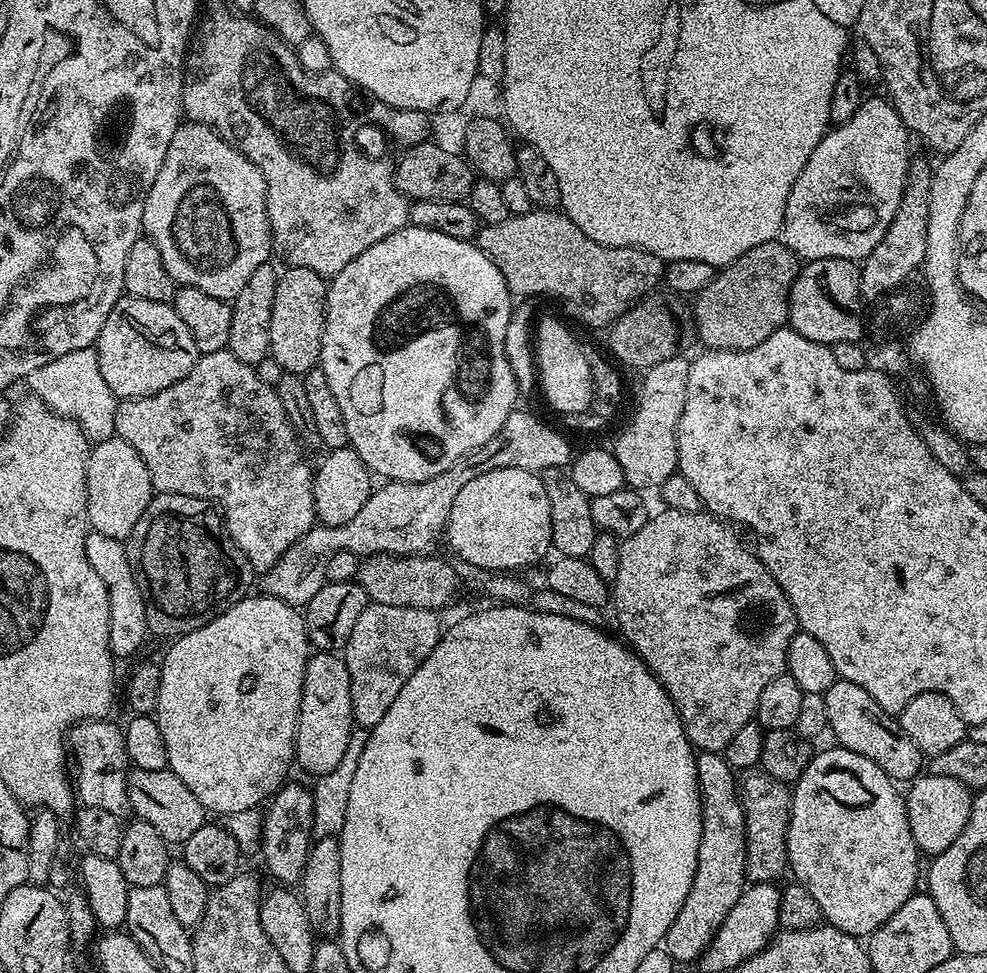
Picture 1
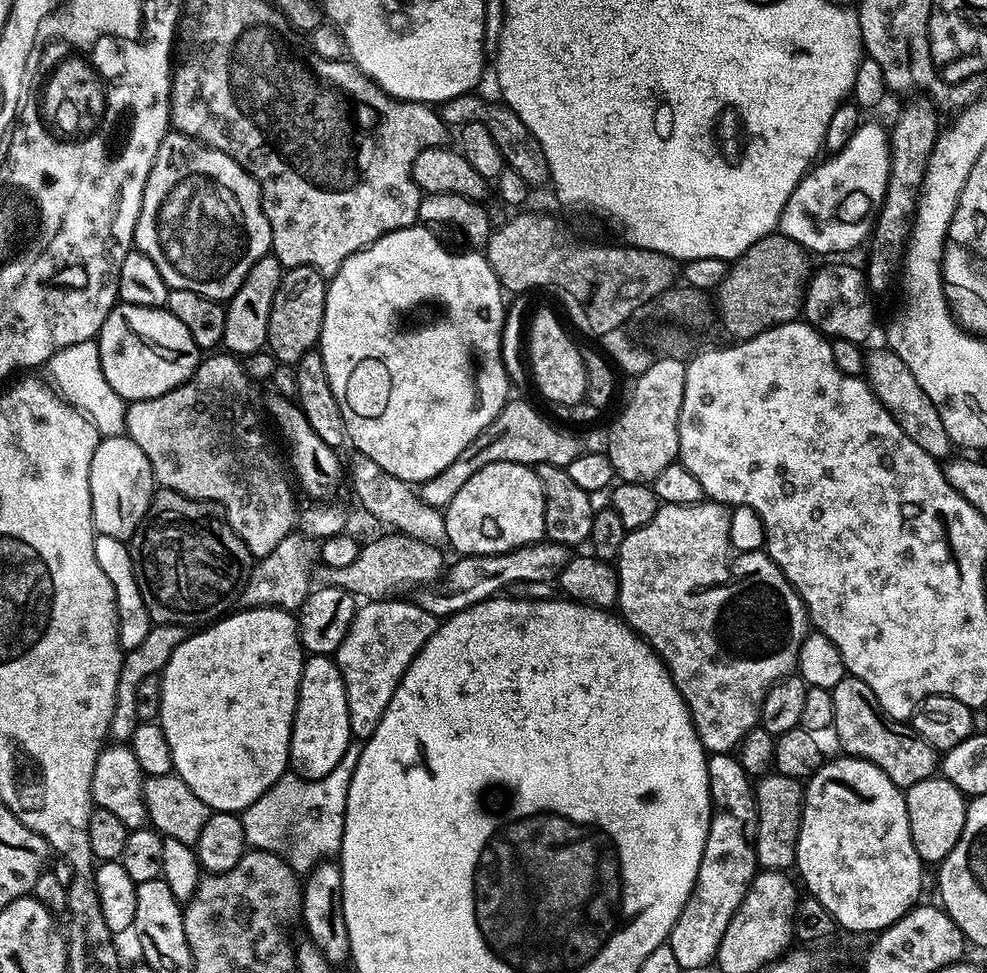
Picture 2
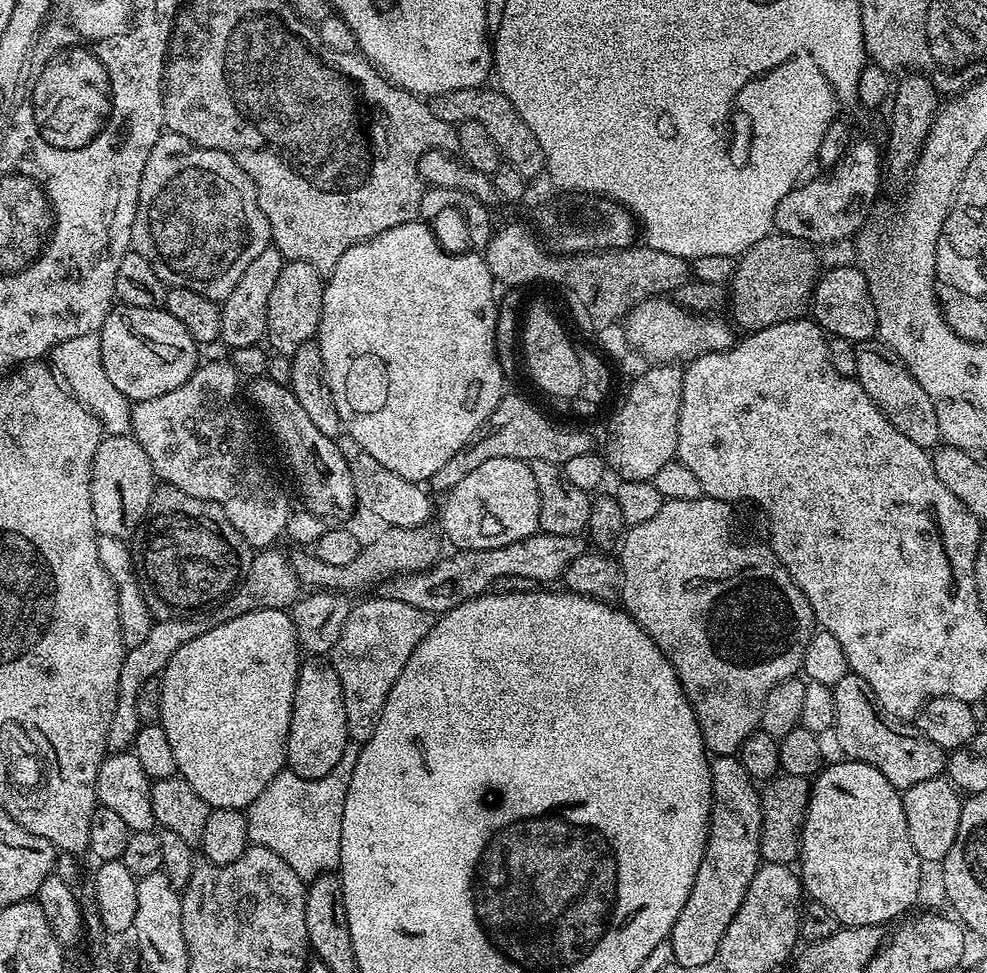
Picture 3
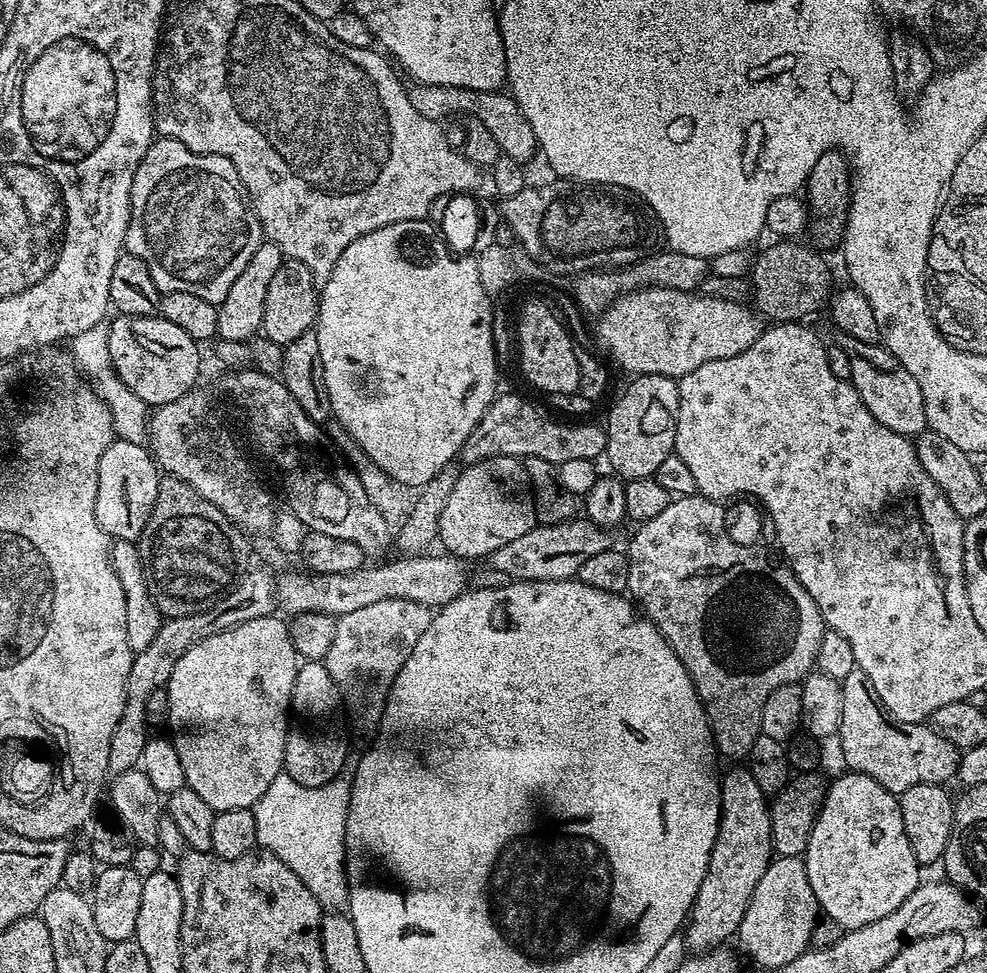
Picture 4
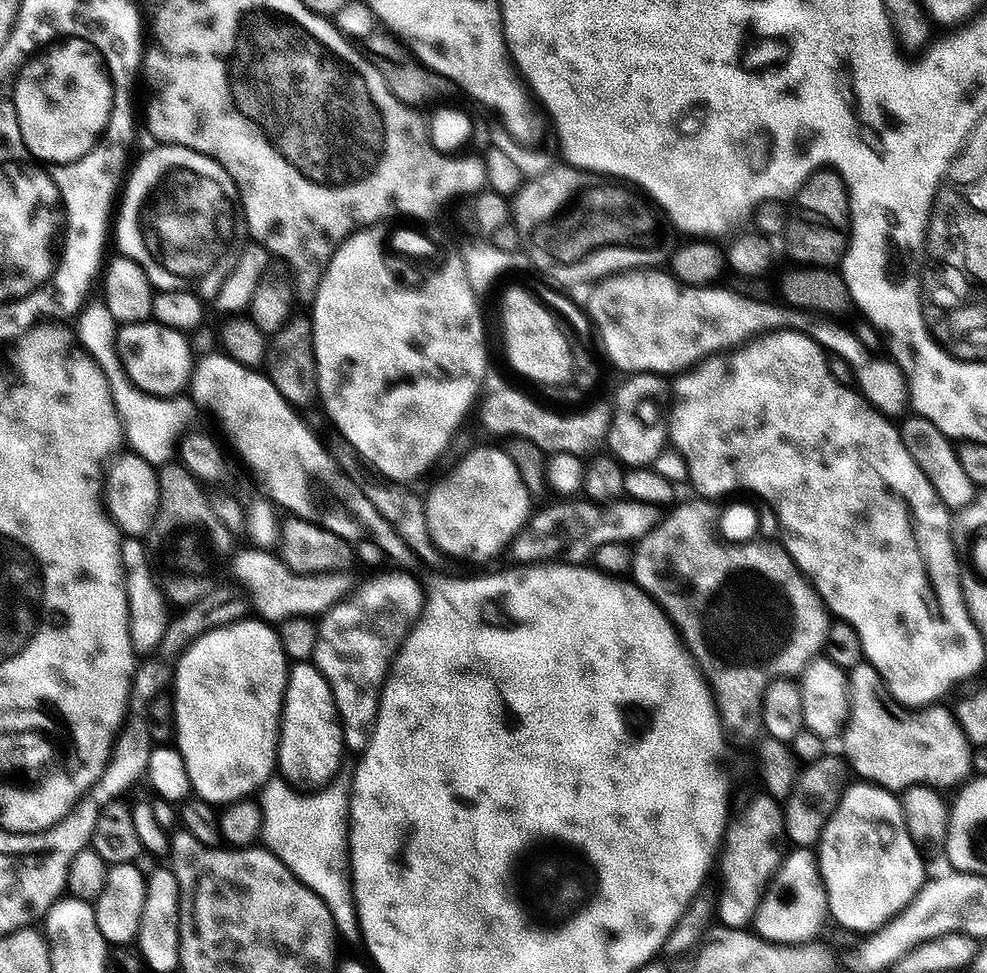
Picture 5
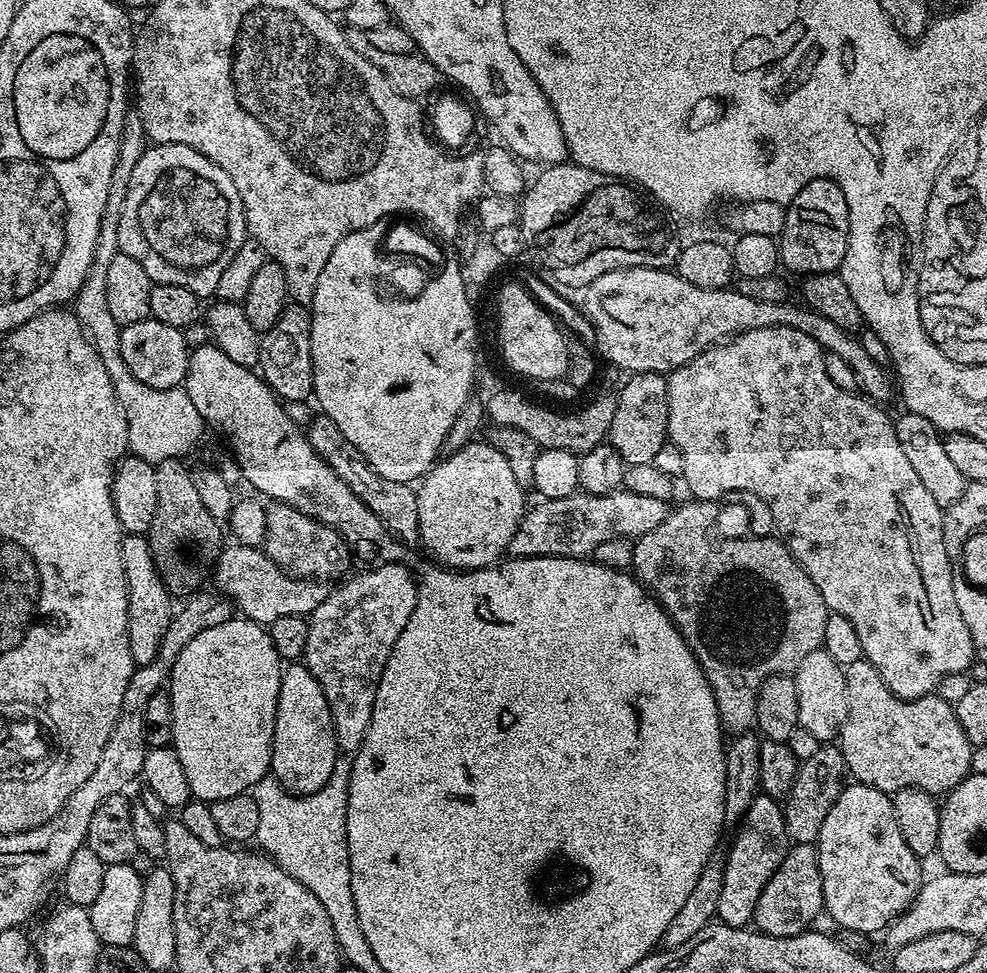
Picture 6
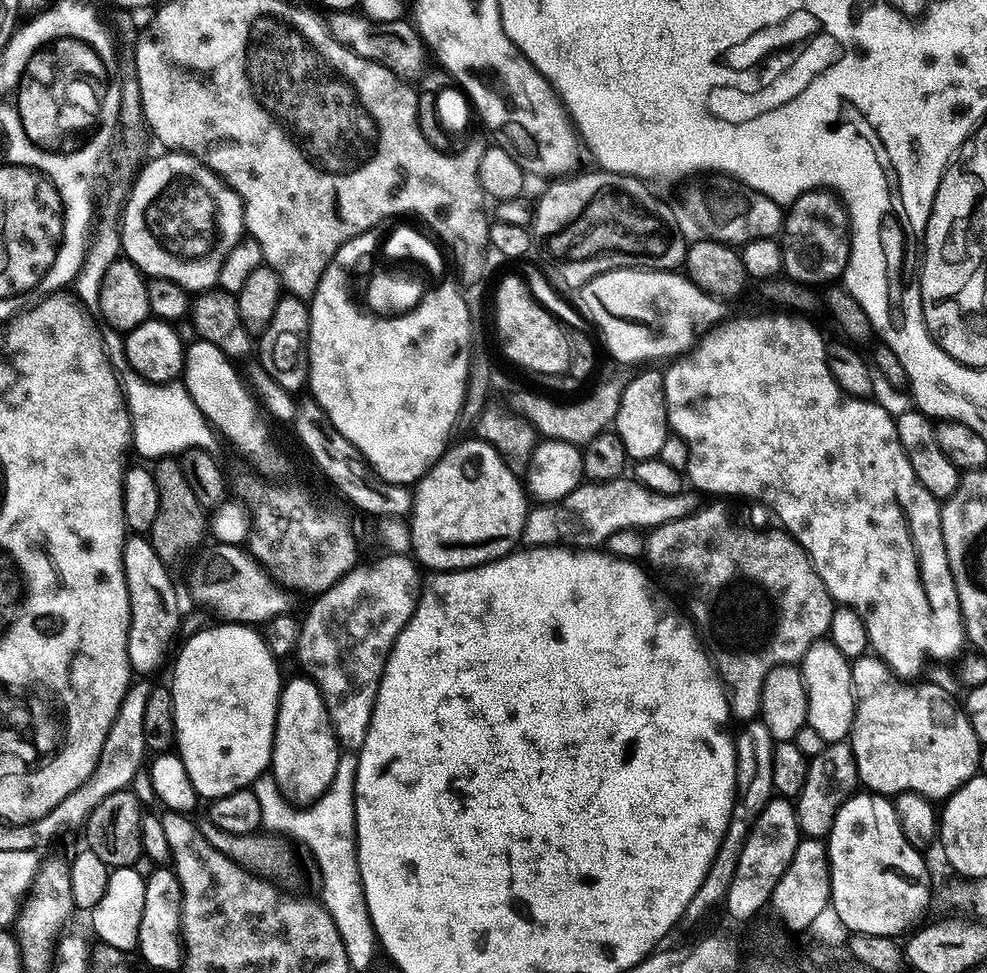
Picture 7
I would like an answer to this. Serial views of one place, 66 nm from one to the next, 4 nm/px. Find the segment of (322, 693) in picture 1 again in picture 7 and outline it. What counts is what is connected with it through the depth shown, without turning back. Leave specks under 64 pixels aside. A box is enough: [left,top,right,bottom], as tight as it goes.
[270,678,342,806]

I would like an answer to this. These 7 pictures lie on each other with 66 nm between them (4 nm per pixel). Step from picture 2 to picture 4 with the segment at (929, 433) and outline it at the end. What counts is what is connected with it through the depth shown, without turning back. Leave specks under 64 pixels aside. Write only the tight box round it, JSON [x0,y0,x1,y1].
[842,336,928,438]

